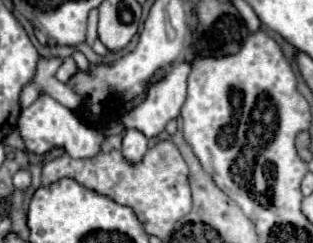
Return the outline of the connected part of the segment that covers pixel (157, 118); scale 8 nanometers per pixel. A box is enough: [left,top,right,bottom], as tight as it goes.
[122,62,190,138]

